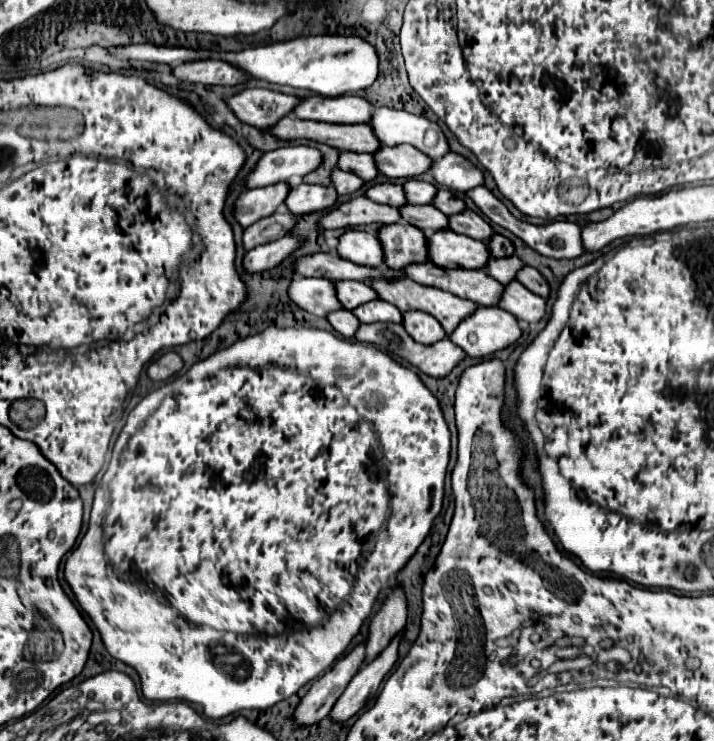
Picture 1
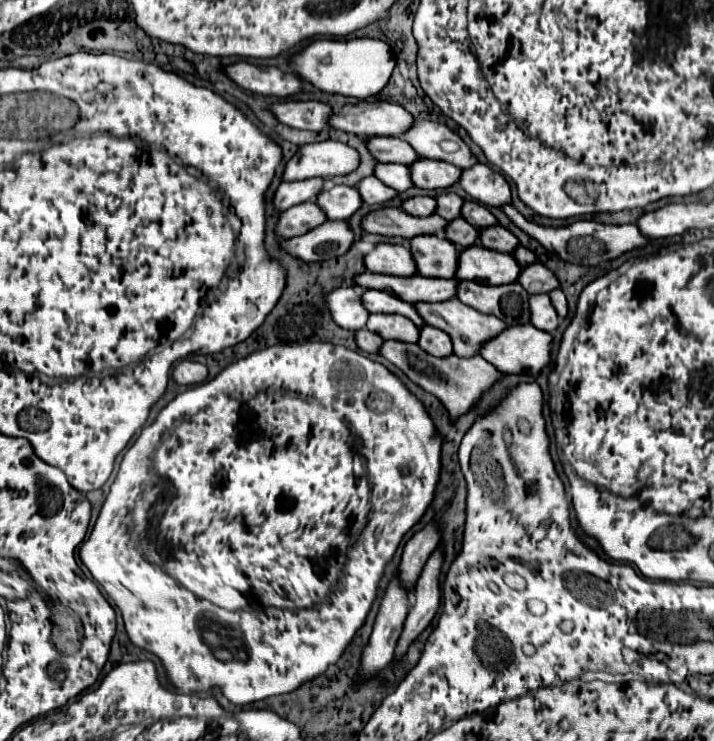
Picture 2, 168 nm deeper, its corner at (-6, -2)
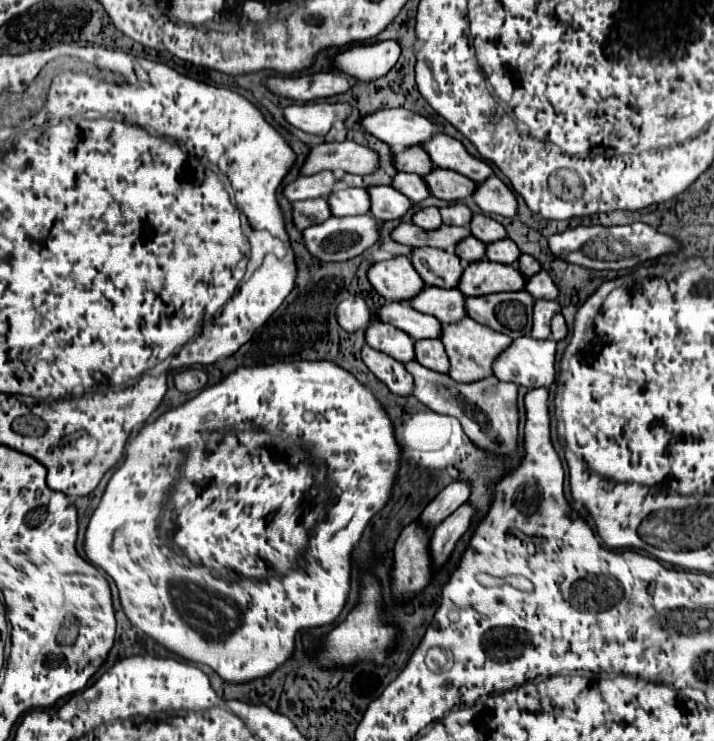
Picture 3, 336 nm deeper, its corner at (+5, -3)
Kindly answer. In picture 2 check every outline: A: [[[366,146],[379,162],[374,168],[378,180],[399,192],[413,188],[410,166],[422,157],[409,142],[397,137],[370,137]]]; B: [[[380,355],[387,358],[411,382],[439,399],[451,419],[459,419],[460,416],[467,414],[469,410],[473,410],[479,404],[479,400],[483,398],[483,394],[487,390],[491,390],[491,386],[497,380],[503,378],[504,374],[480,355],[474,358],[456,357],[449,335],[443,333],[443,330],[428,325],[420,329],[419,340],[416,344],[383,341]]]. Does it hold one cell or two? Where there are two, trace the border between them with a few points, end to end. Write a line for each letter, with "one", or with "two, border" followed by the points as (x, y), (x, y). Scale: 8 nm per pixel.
A: two, border (379, 163), (392, 162), (409, 167)
B: two, border (416, 344), (436, 357), (442, 358), (453, 354)

